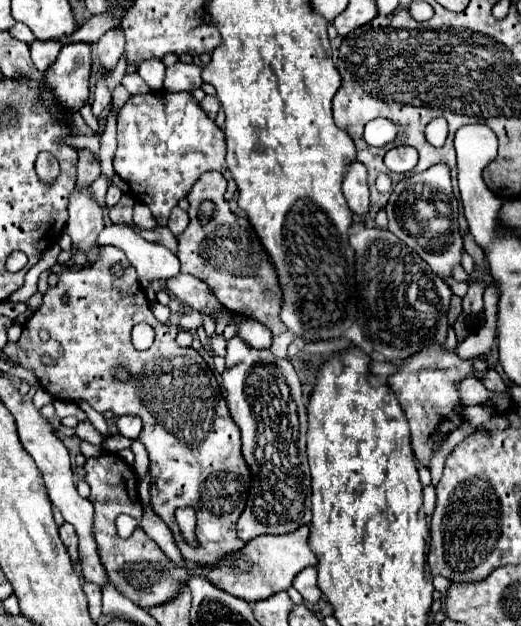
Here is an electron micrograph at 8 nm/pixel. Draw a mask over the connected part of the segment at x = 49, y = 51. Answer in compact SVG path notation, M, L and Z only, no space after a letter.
M33 40L33 42L29 44L33 64L35 64L41 72L45 72L45 70L55 62L55 58L59 56L61 46L63 46L63 44L61 44L59 40L49 40L49 42Z

